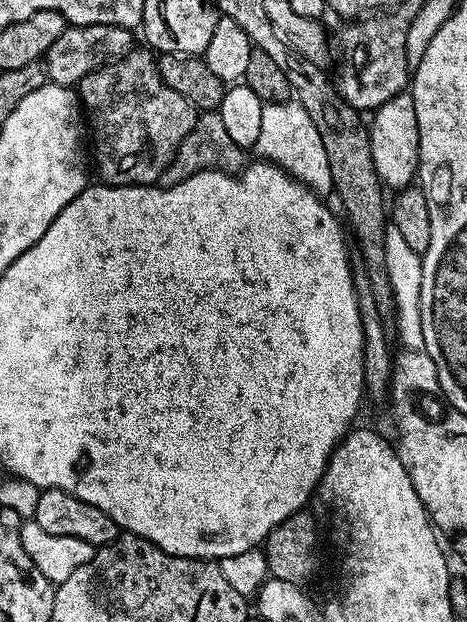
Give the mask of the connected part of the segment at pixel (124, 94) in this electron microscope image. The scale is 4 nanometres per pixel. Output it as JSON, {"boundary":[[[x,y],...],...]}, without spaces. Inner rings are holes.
{"boundary":[[[132,49],[105,67],[97,67],[76,84],[89,130],[94,130],[99,180],[112,187],[157,184],[196,118],[189,101],[162,82],[155,56],[149,50],[138,50]]]}

